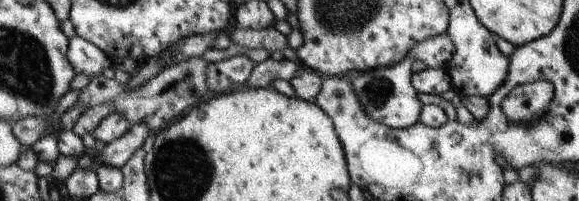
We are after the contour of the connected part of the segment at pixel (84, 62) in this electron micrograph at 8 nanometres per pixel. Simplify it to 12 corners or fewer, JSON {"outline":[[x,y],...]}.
{"outline":[[77,35],[66,58],[74,73],[89,79],[111,67],[110,59]]}

